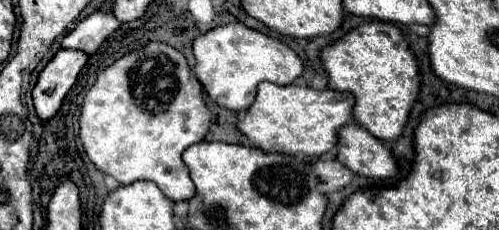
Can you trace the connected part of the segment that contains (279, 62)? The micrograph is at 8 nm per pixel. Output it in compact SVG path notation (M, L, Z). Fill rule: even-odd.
M227 23L213 27L207 33L195 37L195 77L205 87L207 95L221 107L231 111L247 109L255 99L255 89L261 81L275 85L291 85L303 71L301 59L279 39L273 39L261 31L249 29L243 23Z

